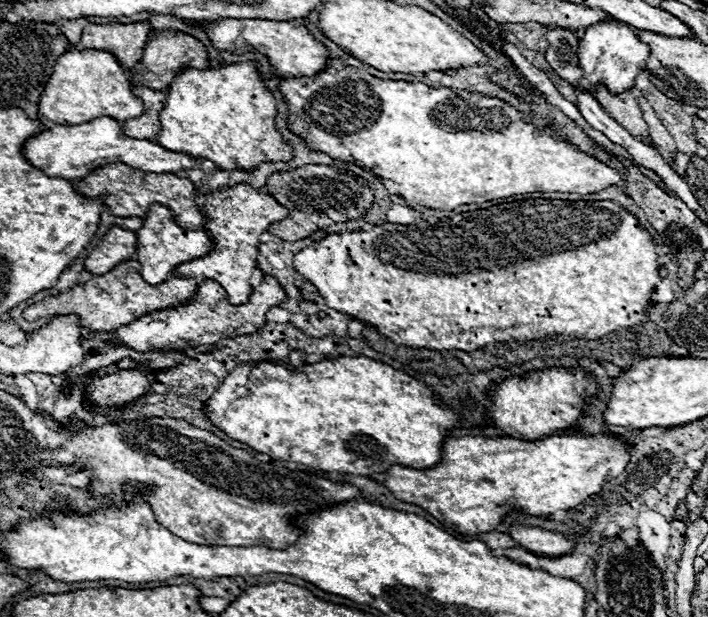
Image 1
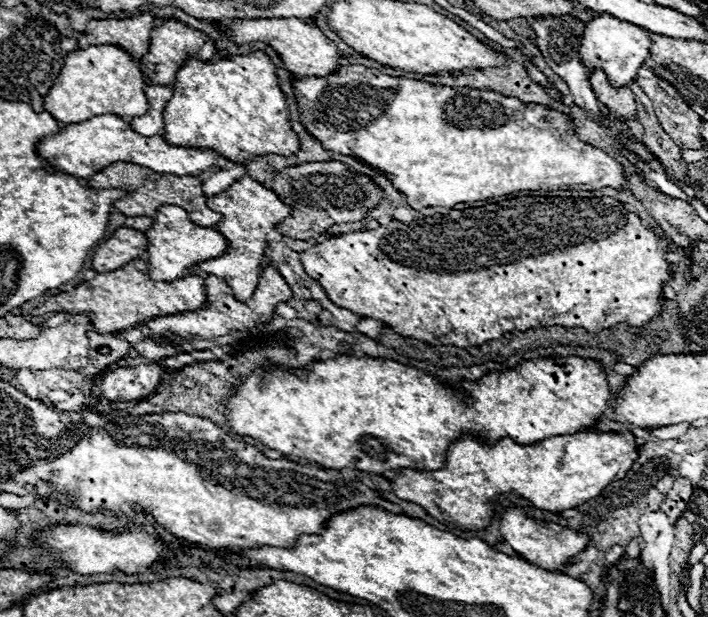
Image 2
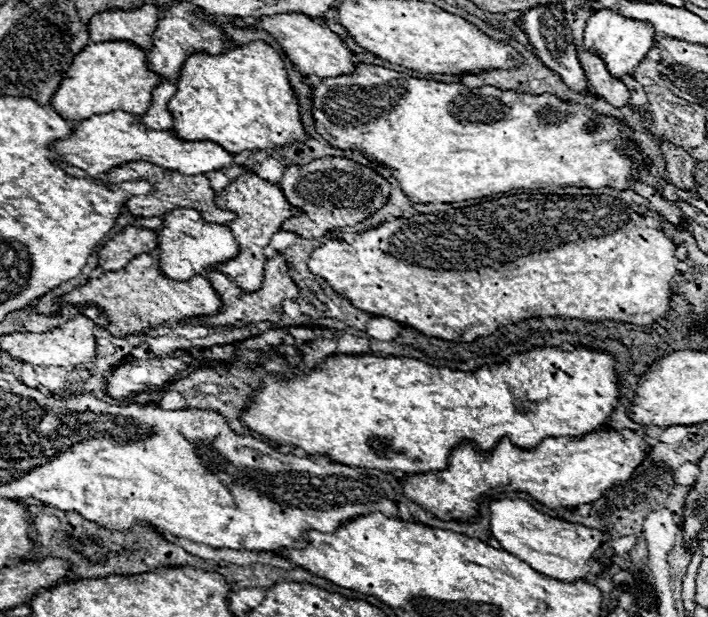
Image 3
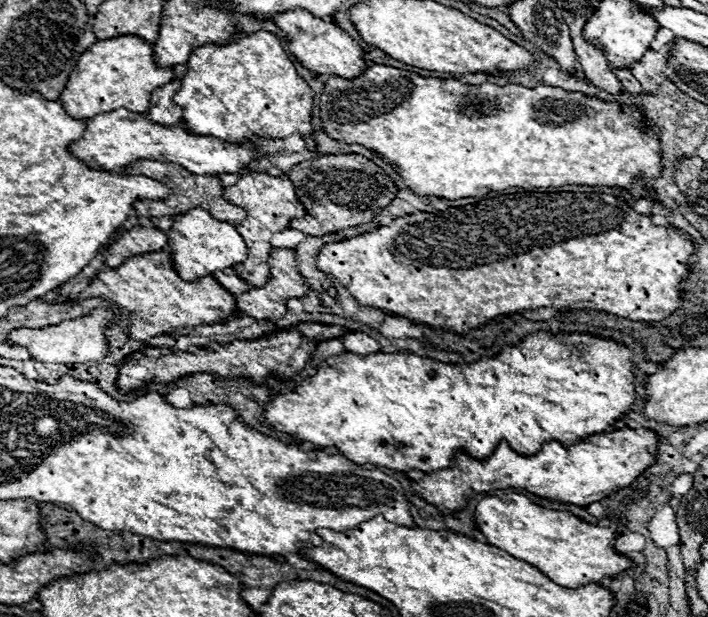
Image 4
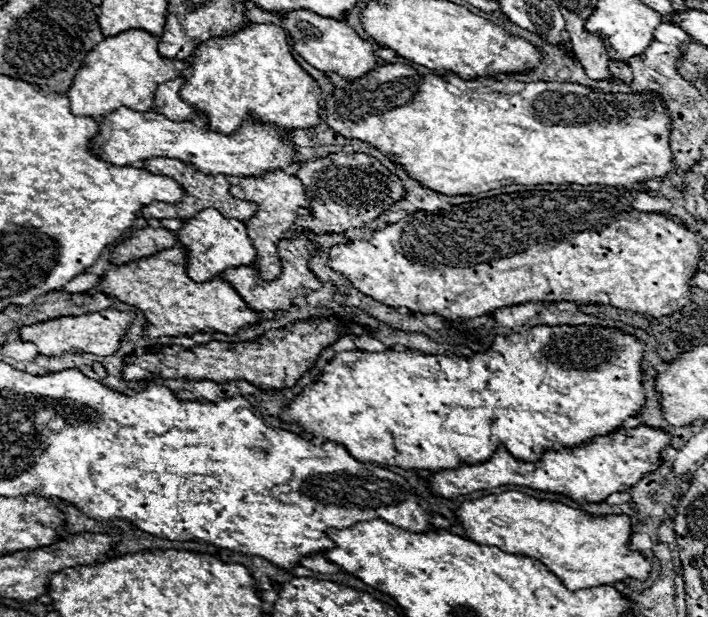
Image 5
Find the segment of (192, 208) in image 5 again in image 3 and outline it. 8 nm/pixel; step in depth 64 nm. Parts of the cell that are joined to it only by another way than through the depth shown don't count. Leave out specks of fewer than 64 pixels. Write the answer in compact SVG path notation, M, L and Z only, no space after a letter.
M126 162L126 164L120 164L120 166L112 168L106 174L100 174L98 178L106 180L110 184L116 184L116 182L122 182L122 180L146 180L148 184L154 186L156 192L142 194L142 196L132 196L126 202L124 208L136 218L164 216L172 208L194 208L194 210L198 210L202 214L202 218L206 222L212 222L212 224L228 224L230 220L234 220L232 212L224 212L224 210L214 206L214 192L208 186L208 178L204 174L202 176L182 176L182 174L176 174L176 172L166 172L166 170L156 168L152 164L146 164L146 162Z

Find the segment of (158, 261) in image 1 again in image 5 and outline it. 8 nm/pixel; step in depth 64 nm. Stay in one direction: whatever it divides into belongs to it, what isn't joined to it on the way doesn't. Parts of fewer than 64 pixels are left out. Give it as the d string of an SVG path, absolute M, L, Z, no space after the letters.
M206 208L192 216L192 220L182 222L182 228L176 232L178 244L184 246L186 250L186 272L194 282L204 282L226 268L238 268L238 266L248 266L254 258L256 252L250 244L250 238L246 236L246 226L240 220L226 220L224 216L218 216L214 208Z

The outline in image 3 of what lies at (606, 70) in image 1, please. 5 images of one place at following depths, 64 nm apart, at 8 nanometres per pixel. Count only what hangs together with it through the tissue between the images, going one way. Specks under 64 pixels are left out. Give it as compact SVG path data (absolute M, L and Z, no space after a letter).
M598 10L588 18L586 30L584 30L584 48L592 54L600 56L606 62L608 72L620 80L622 76L632 76L638 64L646 58L654 44L654 28L640 20L626 20L622 16L616 16L616 12L610 10Z

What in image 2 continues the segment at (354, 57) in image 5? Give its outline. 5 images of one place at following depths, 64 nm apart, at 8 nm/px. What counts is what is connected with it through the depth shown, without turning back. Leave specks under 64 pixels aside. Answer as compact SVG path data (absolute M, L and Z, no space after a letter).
M256 18L256 20L238 20L224 30L224 36L234 44L246 44L260 40L268 44L276 56L282 60L284 68L296 78L304 76L326 76L338 70L338 50L310 20L302 18Z

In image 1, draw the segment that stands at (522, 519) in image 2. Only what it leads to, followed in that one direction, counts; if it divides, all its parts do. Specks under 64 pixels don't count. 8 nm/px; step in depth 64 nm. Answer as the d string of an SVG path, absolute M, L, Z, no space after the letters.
M514 526L512 538L518 544L532 550L534 554L540 554L540 556L546 556L546 558L554 558L554 556L560 556L560 554L572 550L572 542L568 542L566 536L554 534L554 532L548 532L548 530L540 530L540 528Z

